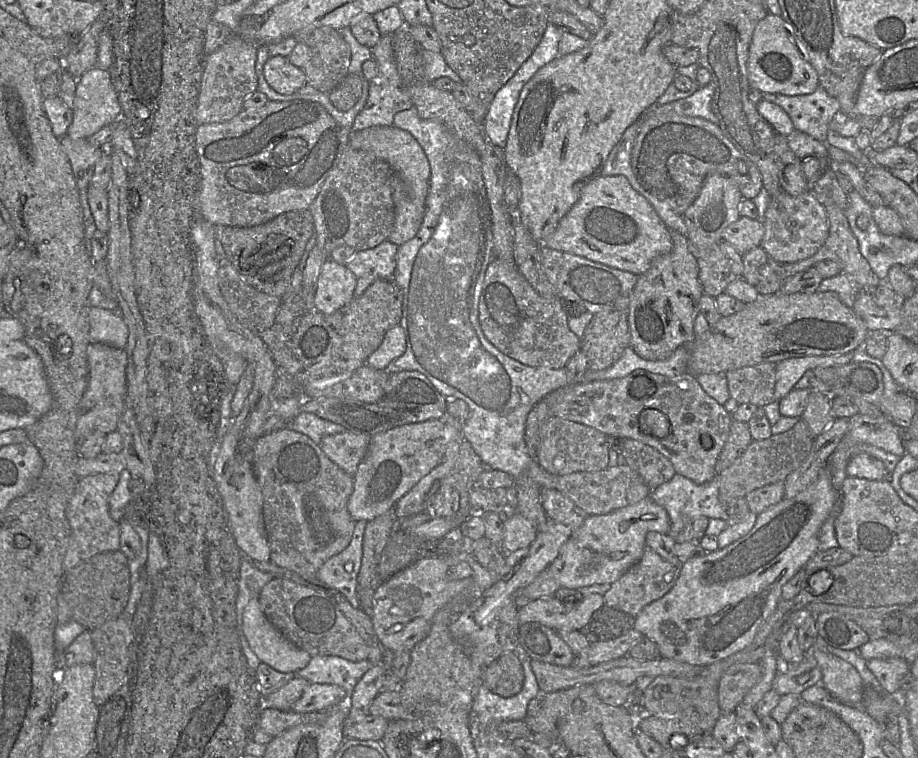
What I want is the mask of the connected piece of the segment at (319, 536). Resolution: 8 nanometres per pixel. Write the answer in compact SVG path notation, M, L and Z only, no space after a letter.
M289 427L259 437L253 470L263 496L263 519L270 561L316 585L320 567L349 544L355 520L347 505L353 477L332 462L311 438Z

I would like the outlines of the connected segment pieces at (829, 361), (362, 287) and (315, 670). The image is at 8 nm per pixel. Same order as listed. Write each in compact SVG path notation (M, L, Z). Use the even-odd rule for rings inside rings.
M854 351L842 355L801 356L789 358L776 363L775 399L780 401L790 391L807 371L818 367L836 367L851 363Z
M388 239L374 248L357 251L348 259L347 268L356 278L355 297L361 296L376 280L394 280L398 246Z
M313 656L304 668L297 670L293 674L296 678L304 678L314 684L338 685L347 693L349 700L353 688L372 666L368 660L352 662L339 656Z

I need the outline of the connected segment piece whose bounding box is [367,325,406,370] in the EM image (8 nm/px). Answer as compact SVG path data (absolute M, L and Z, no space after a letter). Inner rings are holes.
M400 325L389 329L381 345L368 357L367 364L376 370L384 370L406 351L406 336Z

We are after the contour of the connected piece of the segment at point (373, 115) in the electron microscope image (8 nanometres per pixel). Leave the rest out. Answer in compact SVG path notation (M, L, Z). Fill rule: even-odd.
M391 34L382 35L379 42L369 48L377 62L379 74L369 83L369 96L363 110L356 116L351 130L356 132L376 125L393 125L394 116L403 110L415 107L402 83L391 45Z

